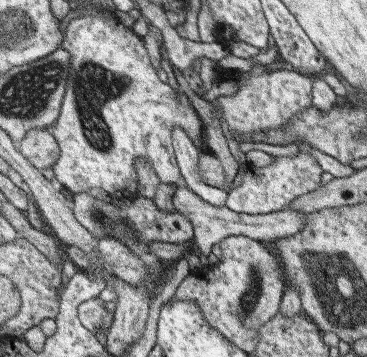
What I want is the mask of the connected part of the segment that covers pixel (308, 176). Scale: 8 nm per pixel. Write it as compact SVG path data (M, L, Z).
M301 151L293 157L273 158L275 162L265 168L257 168L248 163L239 164L241 171L245 172L242 177L244 183L229 190L228 208L235 210L235 212L251 215L270 214L287 209L287 206L297 197L303 197L304 194L320 188L323 170L317 160L309 155L309 152L303 153Z

